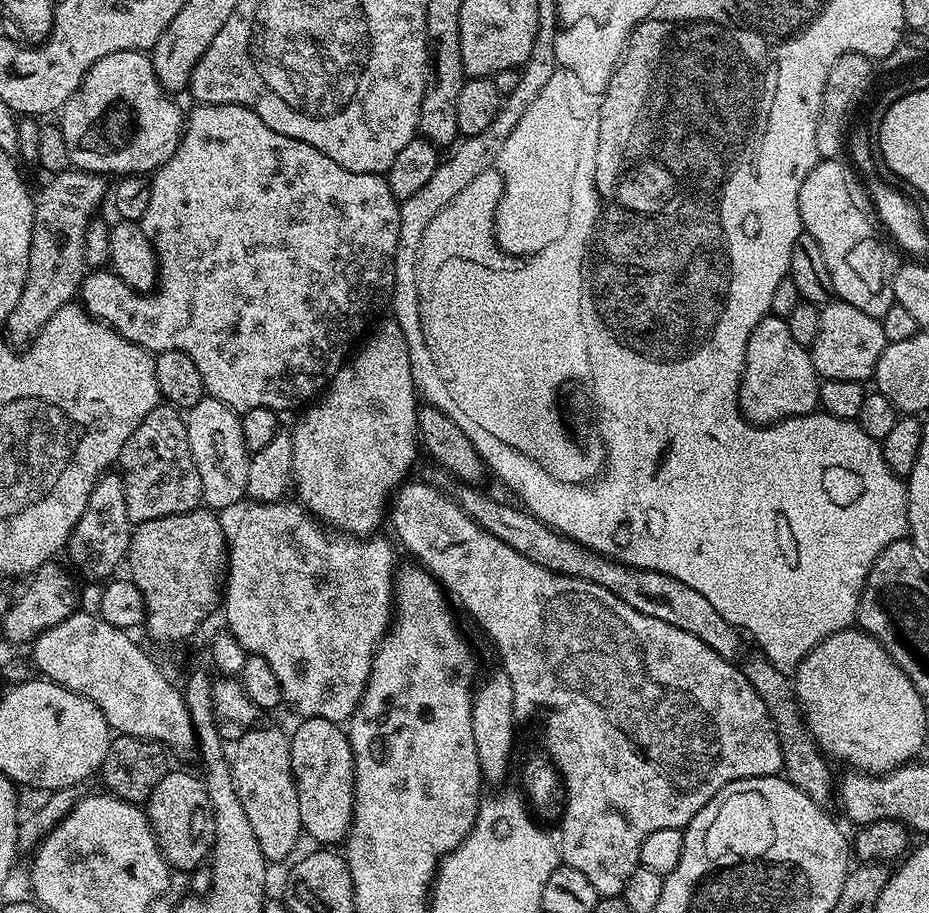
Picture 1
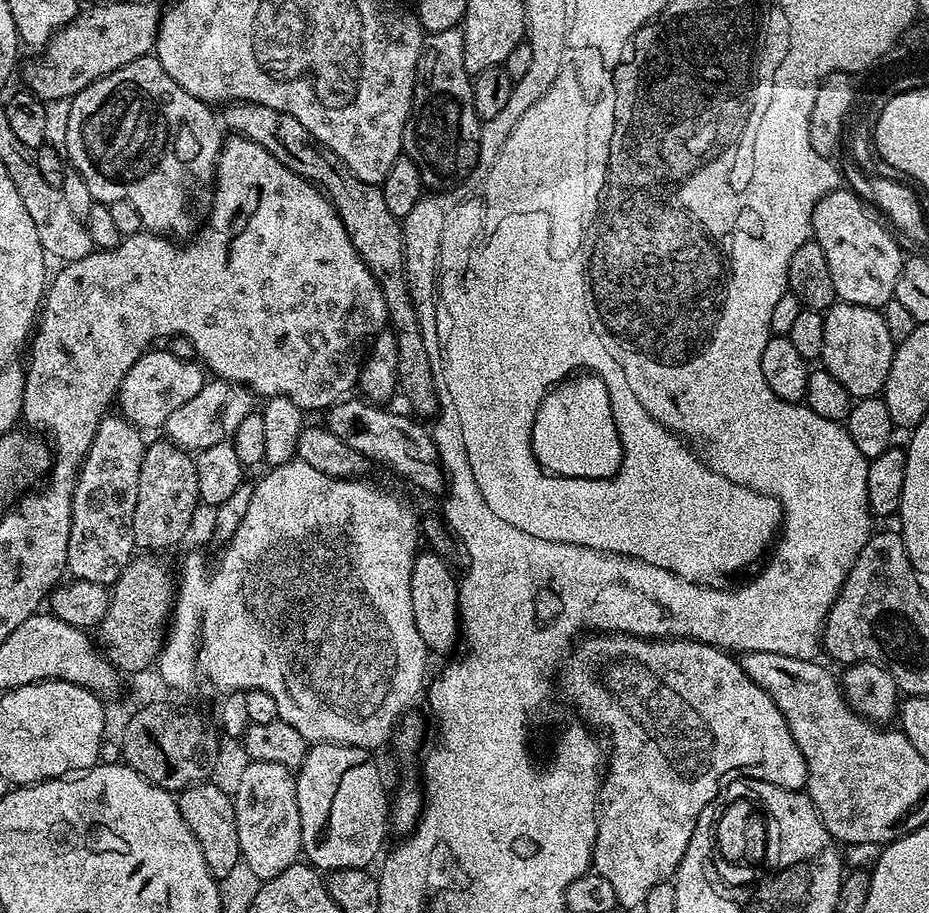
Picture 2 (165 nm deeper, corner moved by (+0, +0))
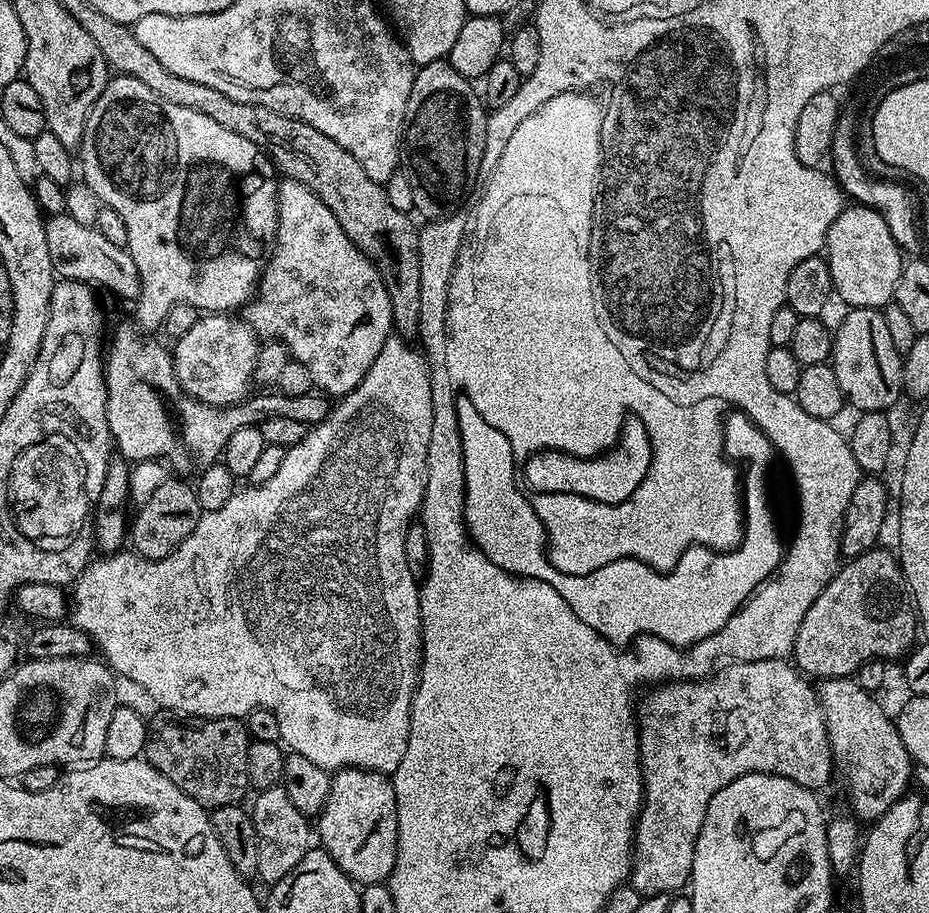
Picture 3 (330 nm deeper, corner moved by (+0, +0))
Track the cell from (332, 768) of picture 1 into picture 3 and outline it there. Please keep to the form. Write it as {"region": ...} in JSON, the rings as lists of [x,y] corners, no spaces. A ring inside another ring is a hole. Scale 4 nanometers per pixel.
{"region":[[[342,768],[332,776],[330,794],[318,817],[318,844],[334,858],[353,884],[382,884],[394,870],[398,854],[396,791],[385,773]]]}

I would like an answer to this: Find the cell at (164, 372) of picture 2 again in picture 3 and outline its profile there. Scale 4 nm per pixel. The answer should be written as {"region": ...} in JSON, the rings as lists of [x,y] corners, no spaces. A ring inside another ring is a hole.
{"region":[[[228,314],[201,315],[187,334],[178,337],[175,341],[176,348],[171,349],[172,365],[182,390],[203,404],[239,404],[249,395],[248,387],[252,380],[254,384],[261,345],[247,322],[240,318],[231,320],[232,318]]]}

